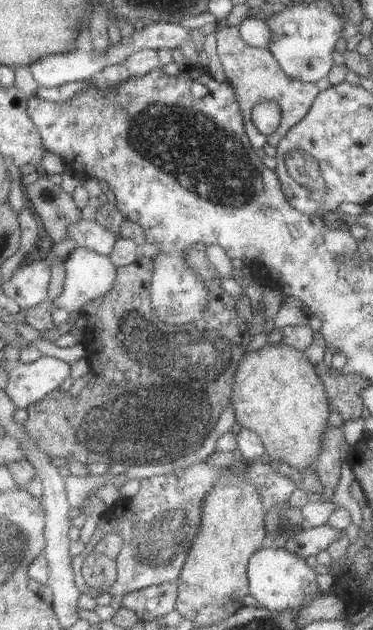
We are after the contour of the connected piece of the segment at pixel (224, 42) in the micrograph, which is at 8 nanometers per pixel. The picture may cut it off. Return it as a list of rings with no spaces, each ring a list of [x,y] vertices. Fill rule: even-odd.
[[[219,25],[218,54],[224,65],[227,79],[240,97],[243,121],[252,119],[252,111],[262,101],[275,101],[282,109],[282,122],[279,127],[267,137],[267,143],[277,147],[279,142],[289,133],[289,130],[307,117],[317,97],[322,93],[318,82],[305,83],[289,77],[280,66],[279,60],[269,48],[258,48],[249,45],[240,32],[240,26]]]

